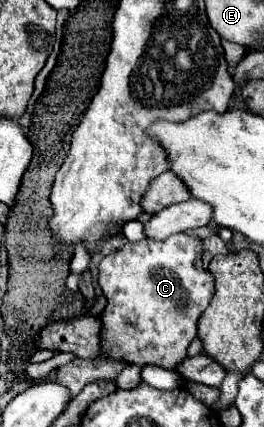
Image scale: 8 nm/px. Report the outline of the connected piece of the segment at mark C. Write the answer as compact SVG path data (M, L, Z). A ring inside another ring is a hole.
M175 233L175 235L171 235L169 239L165 239L161 243L147 241L147 239L143 239L139 243L127 243L125 247L121 247L119 251L113 251L111 255L107 255L101 261L101 265L99 265L99 287L103 289L103 295L107 299L107 305L105 305L103 313L101 313L101 321L103 321L103 349L107 349L107 359L137 365L137 367L157 365L157 367L173 369L175 365L179 365L177 361L187 357L187 347L197 337L197 319L207 309L207 305L211 303L211 297L213 297L213 275L209 271L195 269L195 257L201 251L201 247L203 247L203 241L199 237L191 237L191 235L185 235L185 233Z

